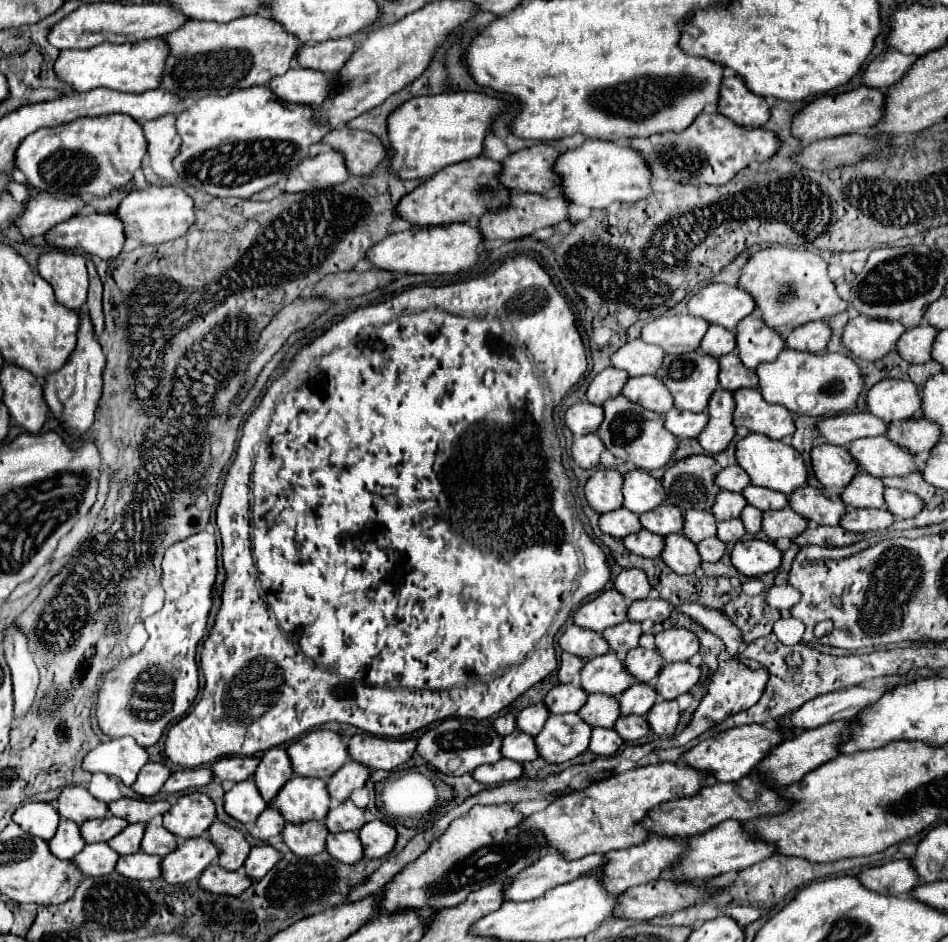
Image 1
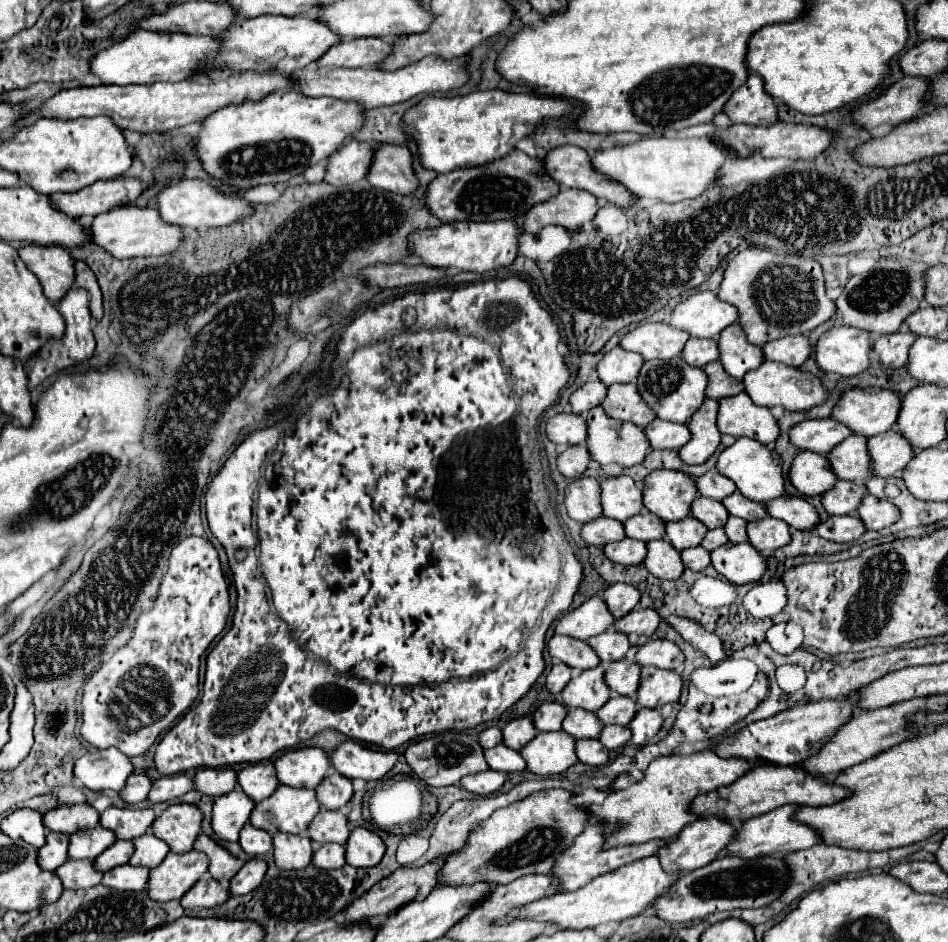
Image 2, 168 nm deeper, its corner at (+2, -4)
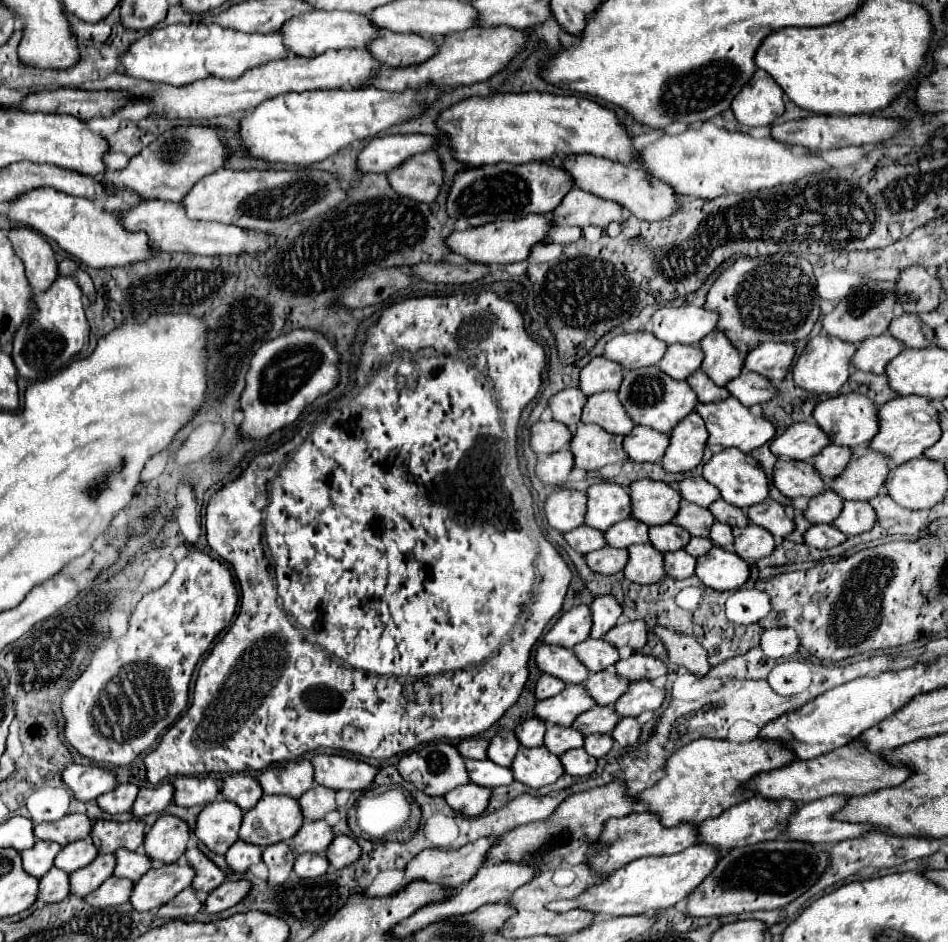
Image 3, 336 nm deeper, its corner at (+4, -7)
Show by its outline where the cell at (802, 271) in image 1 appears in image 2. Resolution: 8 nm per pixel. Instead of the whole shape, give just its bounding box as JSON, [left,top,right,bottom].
[717,248,837,346]

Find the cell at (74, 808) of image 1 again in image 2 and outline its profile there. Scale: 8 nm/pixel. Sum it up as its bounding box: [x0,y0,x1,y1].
[43,804,99,836]

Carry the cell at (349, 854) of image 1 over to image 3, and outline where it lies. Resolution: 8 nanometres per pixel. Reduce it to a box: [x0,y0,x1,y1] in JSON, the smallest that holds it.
[295,853,329,877]

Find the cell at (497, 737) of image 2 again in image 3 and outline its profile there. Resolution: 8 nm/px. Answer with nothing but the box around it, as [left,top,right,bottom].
[457,737,489,759]

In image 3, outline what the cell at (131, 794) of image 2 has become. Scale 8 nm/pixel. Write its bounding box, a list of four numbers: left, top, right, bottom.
[97,783,139,813]

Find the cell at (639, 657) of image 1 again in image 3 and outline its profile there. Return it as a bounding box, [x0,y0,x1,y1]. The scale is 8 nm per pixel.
[585,669,629,705]

